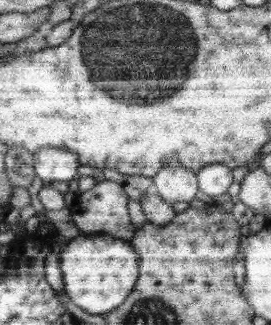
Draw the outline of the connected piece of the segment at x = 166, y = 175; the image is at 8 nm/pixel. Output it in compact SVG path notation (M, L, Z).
M185 167L162 168L152 179L157 195L173 203L191 203L199 191L196 174Z

